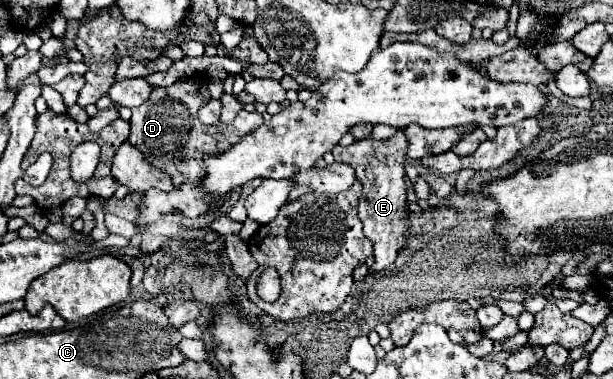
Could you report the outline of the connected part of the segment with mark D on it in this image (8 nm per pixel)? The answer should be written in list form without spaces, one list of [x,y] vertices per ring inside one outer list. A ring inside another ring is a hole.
[[[193,76],[193,78],[181,78],[169,88],[155,86],[153,96],[149,96],[147,104],[141,104],[133,110],[131,116],[131,134],[129,144],[137,148],[147,160],[153,162],[155,168],[161,168],[167,172],[173,180],[173,184],[179,188],[179,184],[185,182],[199,182],[205,178],[205,154],[223,154],[233,144],[237,144],[243,136],[257,130],[263,124],[263,116],[257,112],[241,110],[241,124],[217,124],[207,126],[199,122],[199,108],[203,108],[211,100],[209,88],[207,88],[207,76]]]

